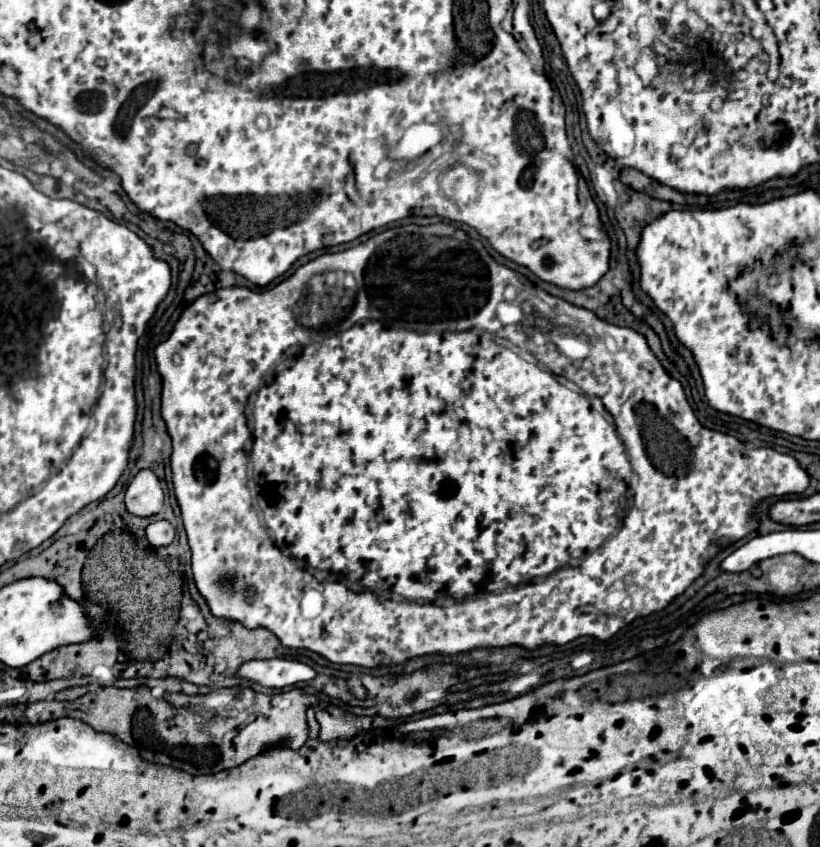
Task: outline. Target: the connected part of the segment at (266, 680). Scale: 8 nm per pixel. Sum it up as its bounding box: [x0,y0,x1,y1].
[235,658,317,688]

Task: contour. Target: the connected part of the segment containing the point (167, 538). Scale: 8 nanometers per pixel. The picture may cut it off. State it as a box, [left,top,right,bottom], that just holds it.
[145,520,175,548]

